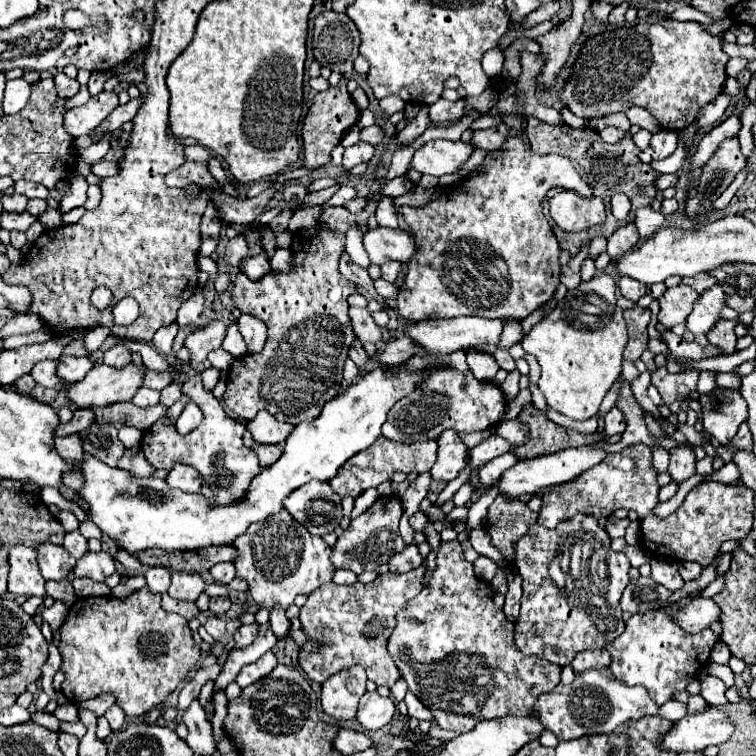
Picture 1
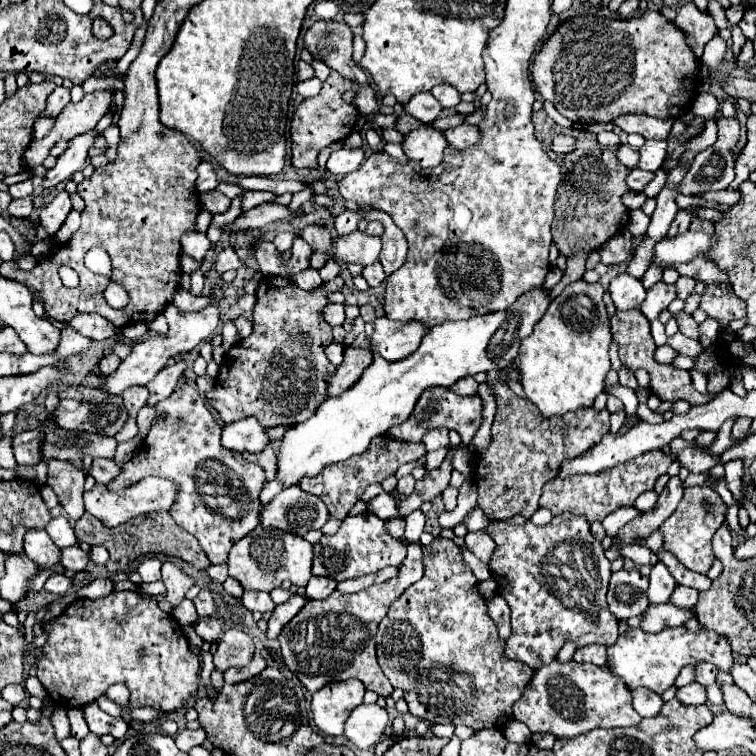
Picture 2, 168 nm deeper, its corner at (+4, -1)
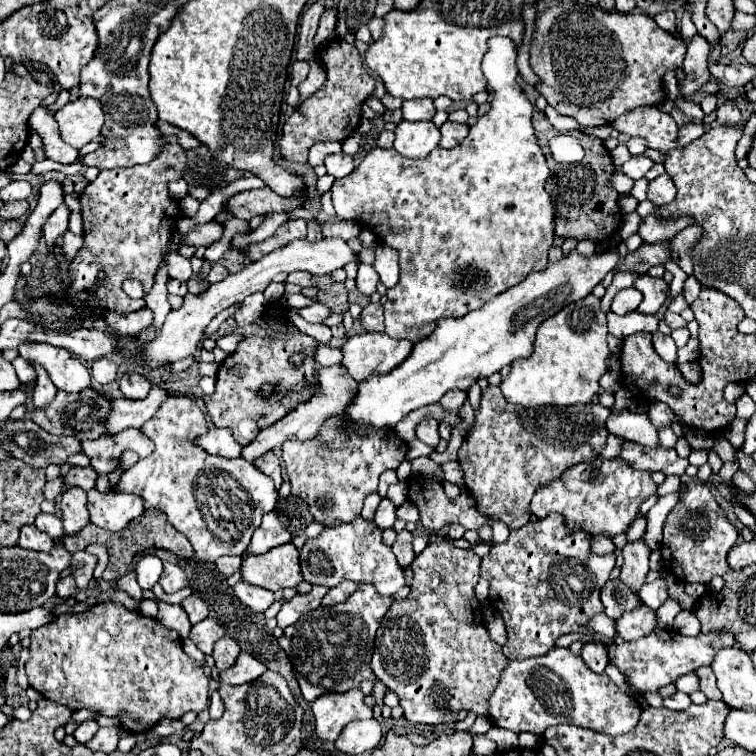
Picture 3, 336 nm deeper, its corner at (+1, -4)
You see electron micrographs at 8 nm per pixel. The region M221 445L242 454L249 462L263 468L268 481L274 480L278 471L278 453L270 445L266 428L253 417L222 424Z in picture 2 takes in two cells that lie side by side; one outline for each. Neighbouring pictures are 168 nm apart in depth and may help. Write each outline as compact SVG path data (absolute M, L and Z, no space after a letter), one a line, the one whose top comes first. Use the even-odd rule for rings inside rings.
M249 417L222 424L221 445L238 454L259 453L270 445L270 436L257 419Z
M268 445L259 453L246 452L242 453L242 455L249 462L261 466L268 481L272 481L274 480L274 478L276 478L276 474L278 471L278 453L275 446Z

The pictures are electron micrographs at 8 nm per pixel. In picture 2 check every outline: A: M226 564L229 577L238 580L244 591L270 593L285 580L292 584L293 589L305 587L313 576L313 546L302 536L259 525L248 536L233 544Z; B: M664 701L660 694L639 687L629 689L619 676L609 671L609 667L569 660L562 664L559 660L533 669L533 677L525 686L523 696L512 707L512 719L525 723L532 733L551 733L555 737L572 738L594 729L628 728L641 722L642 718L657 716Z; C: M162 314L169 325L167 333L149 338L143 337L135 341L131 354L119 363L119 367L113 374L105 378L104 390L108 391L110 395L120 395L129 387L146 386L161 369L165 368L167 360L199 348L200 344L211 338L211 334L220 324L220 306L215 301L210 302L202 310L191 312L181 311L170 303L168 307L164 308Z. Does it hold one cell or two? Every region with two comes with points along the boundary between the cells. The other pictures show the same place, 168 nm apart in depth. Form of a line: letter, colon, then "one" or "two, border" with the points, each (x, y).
A: one
B: two, border (630, 689), (632, 707), (642, 717)
C: one

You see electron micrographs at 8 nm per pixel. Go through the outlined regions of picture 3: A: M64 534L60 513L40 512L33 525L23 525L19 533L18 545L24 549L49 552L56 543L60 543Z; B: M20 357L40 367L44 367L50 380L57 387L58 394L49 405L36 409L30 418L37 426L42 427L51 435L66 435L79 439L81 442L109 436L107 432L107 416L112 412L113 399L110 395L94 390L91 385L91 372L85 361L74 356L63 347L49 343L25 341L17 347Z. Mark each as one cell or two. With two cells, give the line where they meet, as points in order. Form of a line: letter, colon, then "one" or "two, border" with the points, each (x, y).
A: two, border (33, 524), (45, 533), (56, 542)
B: two, border (91, 387), (76, 392), (59, 390)

